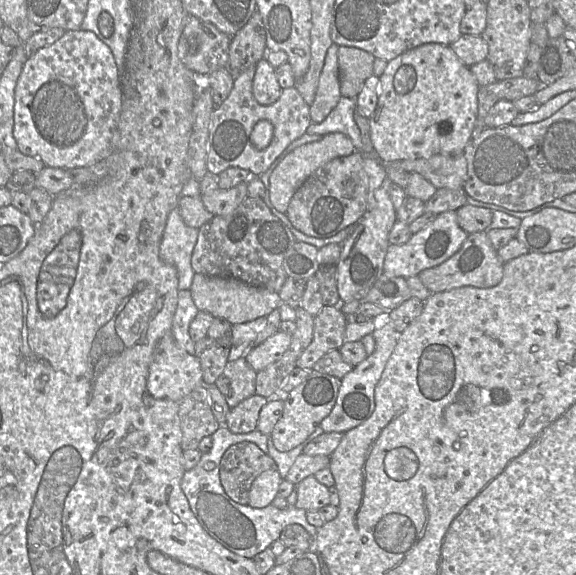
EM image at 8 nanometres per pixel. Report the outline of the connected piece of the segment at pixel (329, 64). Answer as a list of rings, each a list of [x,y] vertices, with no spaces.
[[[333,43],[328,48],[315,98],[309,105],[311,120],[314,123],[324,121],[342,96],[339,82],[338,47]]]

